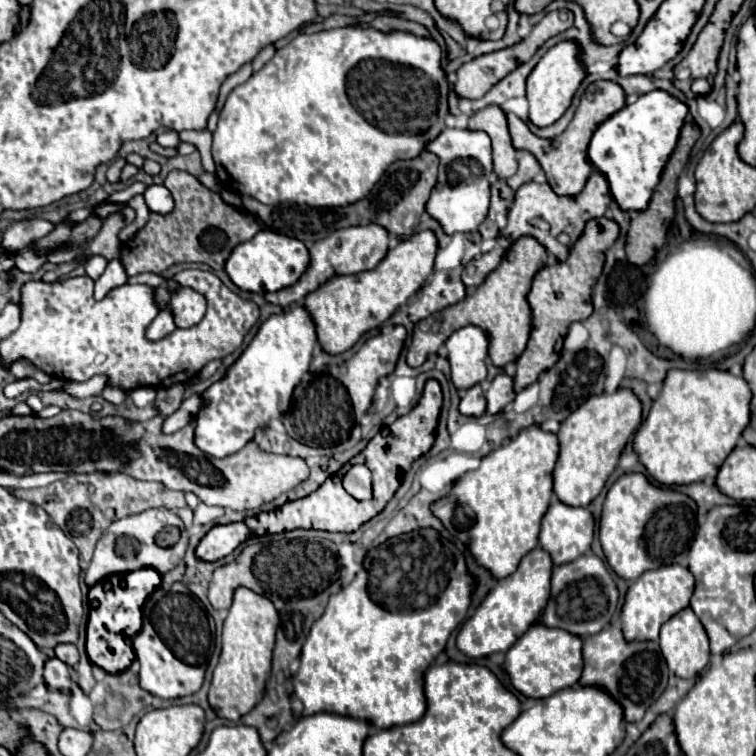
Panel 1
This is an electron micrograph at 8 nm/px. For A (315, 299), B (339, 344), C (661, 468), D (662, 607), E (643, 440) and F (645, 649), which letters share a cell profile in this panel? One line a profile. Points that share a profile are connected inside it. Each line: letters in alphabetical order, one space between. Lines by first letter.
A B
C E
D
F

